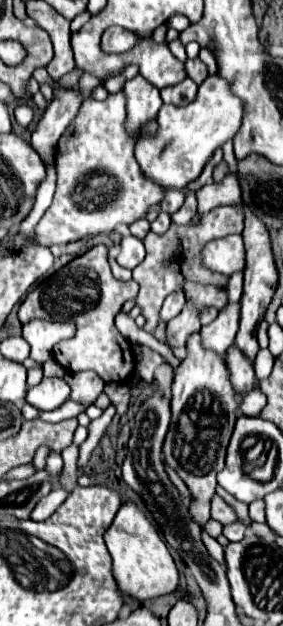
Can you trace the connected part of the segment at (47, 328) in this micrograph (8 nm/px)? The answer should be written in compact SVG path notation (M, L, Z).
M34 319L30 323L24 325L24 333L22 337L30 343L32 347L32 353L30 357L34 361L48 361L50 355L52 355L52 347L66 339L66 337L72 337L74 335L74 323L58 323L56 321L42 321L42 319Z

